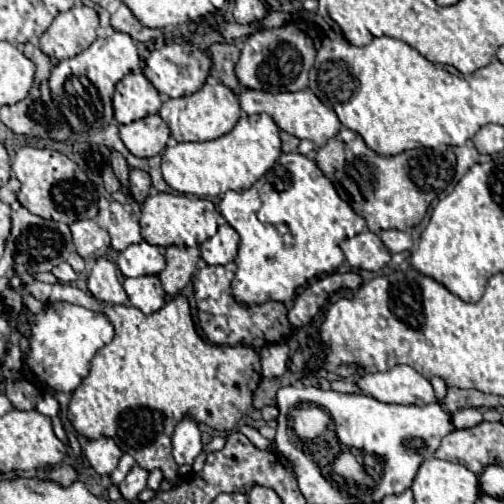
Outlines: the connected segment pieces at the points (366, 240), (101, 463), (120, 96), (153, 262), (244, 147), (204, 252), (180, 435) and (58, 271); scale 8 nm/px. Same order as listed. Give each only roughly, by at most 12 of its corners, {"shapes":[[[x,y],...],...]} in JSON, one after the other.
{"shapes":[[[369,230],[341,241],[349,265],[379,271],[391,259]],[[109,437],[89,441],[83,453],[99,475],[111,475],[123,455]],[[143,73],[115,87],[117,123],[157,113],[161,97]],[[141,241],[117,255],[125,277],[165,269],[159,247]],[[243,113],[223,137],[163,151],[195,197],[245,191],[281,155],[279,127]],[[219,223],[215,237],[201,245],[207,265],[235,259],[239,235],[229,223]],[[185,415],[173,431],[173,457],[193,465],[203,451],[199,423]],[[69,263],[51,271],[61,283],[73,283],[77,273]]]}

